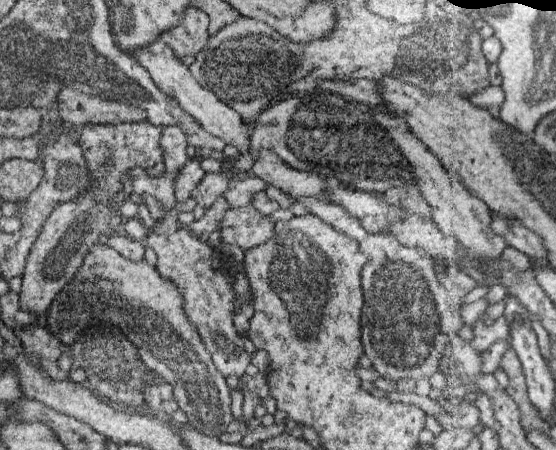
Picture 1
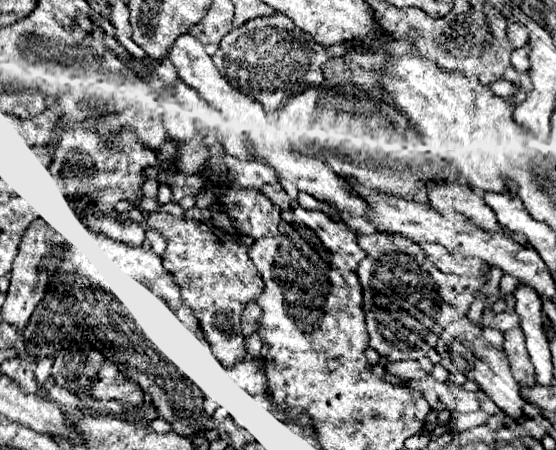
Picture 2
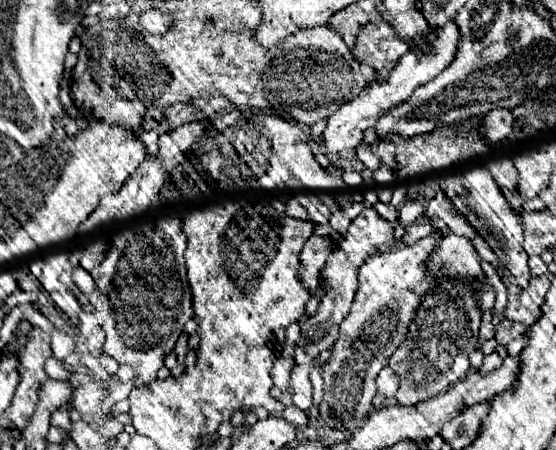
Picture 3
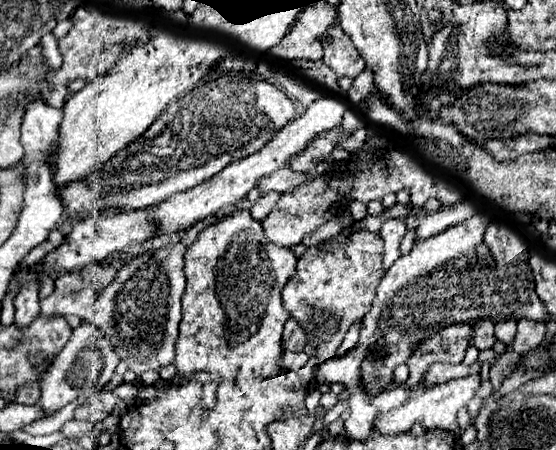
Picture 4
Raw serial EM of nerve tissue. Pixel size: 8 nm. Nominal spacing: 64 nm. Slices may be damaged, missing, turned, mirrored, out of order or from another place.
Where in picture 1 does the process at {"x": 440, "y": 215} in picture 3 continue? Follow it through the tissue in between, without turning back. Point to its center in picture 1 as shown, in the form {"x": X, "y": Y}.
{"x": 70, "y": 229}

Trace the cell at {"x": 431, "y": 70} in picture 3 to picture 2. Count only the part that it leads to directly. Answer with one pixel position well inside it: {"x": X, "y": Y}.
{"x": 195, "y": 69}

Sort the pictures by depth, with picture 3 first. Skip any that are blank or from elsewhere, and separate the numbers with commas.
3, 1, 2, 4

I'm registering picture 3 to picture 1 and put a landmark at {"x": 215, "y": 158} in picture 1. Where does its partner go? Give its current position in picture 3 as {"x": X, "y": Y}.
{"x": 344, "y": 171}

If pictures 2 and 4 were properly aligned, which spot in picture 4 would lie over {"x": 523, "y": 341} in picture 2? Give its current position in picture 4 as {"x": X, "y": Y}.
{"x": 27, "y": 360}

